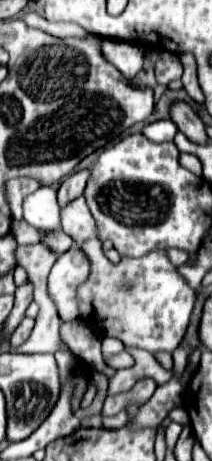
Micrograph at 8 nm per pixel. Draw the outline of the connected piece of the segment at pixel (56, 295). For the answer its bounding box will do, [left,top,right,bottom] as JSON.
[47,246,89,322]

